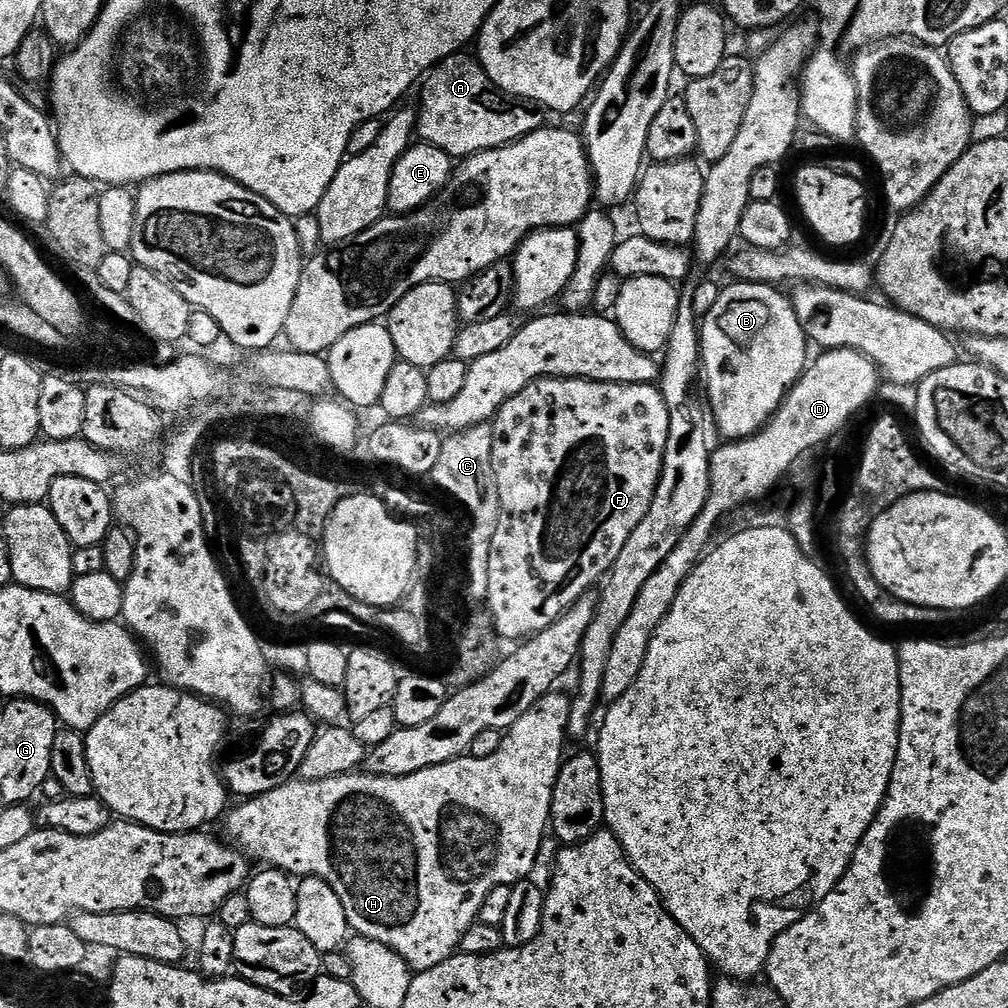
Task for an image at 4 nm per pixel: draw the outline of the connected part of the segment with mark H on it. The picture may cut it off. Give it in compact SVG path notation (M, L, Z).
M553 690L536 703L514 726L507 729L504 741L497 746L496 752L489 756L472 756L465 754L450 762L442 762L442 766L430 766L430 770L418 770L418 774L405 776L373 776L371 774L349 774L338 778L326 778L318 782L306 782L293 778L288 783L278 786L261 796L245 799L236 809L227 813L223 821L224 828L228 831L226 840L233 848L239 848L249 861L261 860L261 865L269 868L278 868L287 872L293 878L317 876L326 881L330 890L342 898L342 910L346 910L348 927L357 936L365 936L374 942L382 942L390 946L408 963L409 968L416 972L425 972L451 956L457 955L460 940L470 930L472 924L480 919L482 902L496 886L506 886L520 883L529 879L536 868L536 859L540 856L540 847L544 844L544 832L549 831L552 815L550 802L554 798L554 782L558 778L562 761L565 759L564 740L568 736L568 723L570 722L571 699L563 696L560 690Z

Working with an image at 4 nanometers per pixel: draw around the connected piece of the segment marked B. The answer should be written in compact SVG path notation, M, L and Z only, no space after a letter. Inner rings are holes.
M732 282L721 291L718 302L700 325L700 363L702 384L708 387L706 404L711 419L720 427L720 432L729 441L745 440L759 432L771 420L772 415L804 374L810 363L810 341L798 322L791 299L780 293L779 287L770 284Z

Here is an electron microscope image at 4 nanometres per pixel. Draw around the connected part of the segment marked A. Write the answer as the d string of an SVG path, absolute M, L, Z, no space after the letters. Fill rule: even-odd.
M457 54L447 56L444 61L437 64L428 73L423 81L420 92L420 104L416 114L416 136L430 146L438 146L448 156L453 158L467 158L475 152L485 152L491 148L504 148L516 140L526 138L534 134L540 128L545 127L546 109L538 102L517 98L503 92L493 80L486 74L479 59L475 55Z

